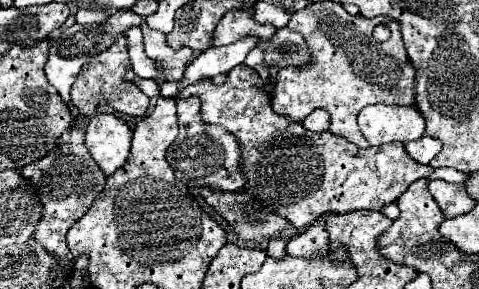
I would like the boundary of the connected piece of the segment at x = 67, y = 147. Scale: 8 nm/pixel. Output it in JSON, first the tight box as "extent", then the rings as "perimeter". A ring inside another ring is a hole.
{"extent":[19,126,105,268],"perimeter":[[[73,126],[71,130],[67,130],[65,134],[59,136],[57,146],[47,156],[43,156],[39,162],[33,162],[31,166],[19,168],[19,174],[23,174],[27,180],[31,180],[35,184],[35,188],[39,190],[39,200],[43,204],[43,218],[37,224],[35,240],[47,252],[55,254],[61,260],[63,268],[65,266],[73,268],[73,264],[75,264],[75,260],[67,248],[67,242],[65,242],[67,230],[71,228],[71,224],[77,218],[81,218],[89,210],[91,202],[105,186],[105,174],[95,164],[91,154],[87,152],[87,148],[83,144],[83,136],[85,136],[85,128]]]}

